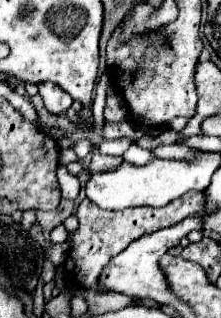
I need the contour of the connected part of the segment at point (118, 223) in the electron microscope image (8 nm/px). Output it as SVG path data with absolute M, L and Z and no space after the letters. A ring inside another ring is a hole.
M186 193L186 197L178 197L178 201L172 201L170 205L160 207L160 209L132 207L132 209L122 209L122 211L106 211L106 209L100 209L98 205L94 205L90 199L84 199L76 211L80 227L72 235L72 247L70 247L64 267L66 267L68 275L82 287L102 291L98 285L98 277L100 277L102 269L108 265L108 261L112 257L116 257L116 253L124 251L132 241L140 239L142 235L172 227L172 225L180 223L182 219L190 217L194 213L200 213L200 211L202 211L202 193Z

